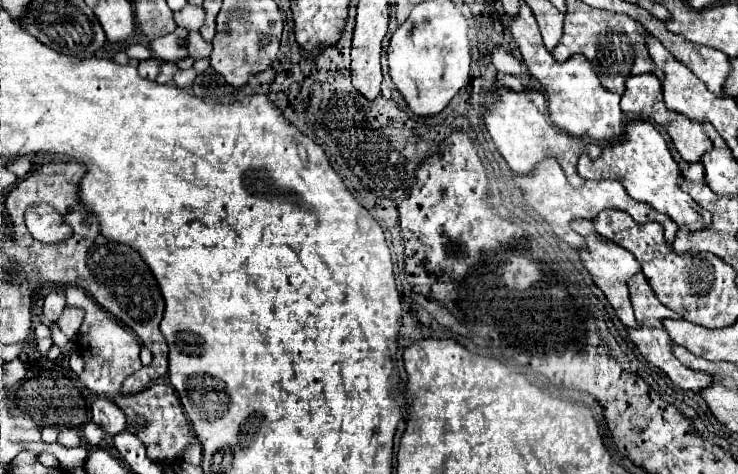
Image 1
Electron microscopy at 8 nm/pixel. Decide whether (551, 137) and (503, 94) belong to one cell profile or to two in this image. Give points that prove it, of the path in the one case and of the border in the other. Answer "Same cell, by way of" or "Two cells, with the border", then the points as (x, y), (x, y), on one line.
Same cell, by way of (528, 116)

